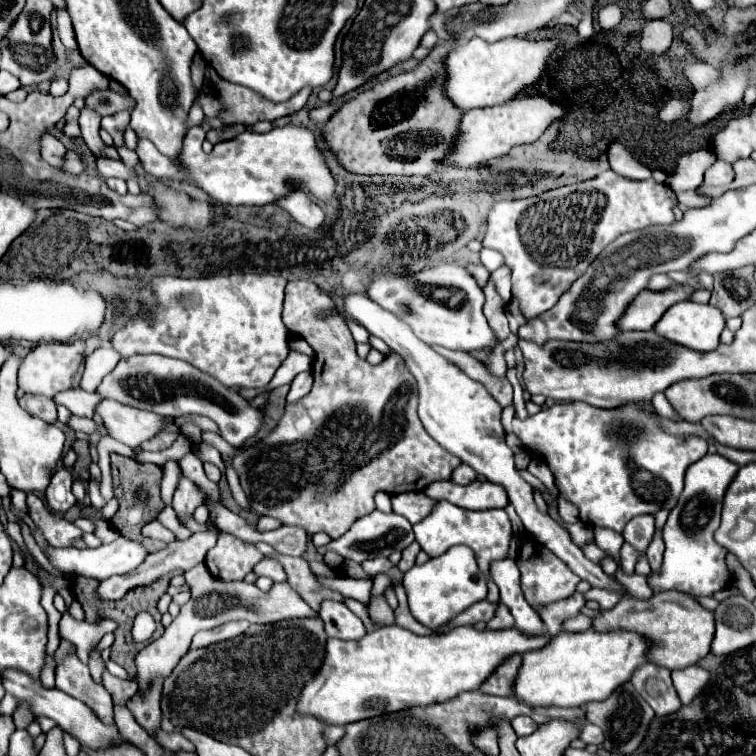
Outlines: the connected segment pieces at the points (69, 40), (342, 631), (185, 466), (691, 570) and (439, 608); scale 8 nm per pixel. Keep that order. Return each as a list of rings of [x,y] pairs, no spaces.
[[[58,11],[58,33],[60,33],[60,39],[62,39],[66,49],[78,51],[78,43],[74,39],[74,31],[72,31],[72,23],[70,23],[68,11]]]
[[[326,599],[326,601],[320,603],[318,615],[324,621],[328,637],[360,639],[362,635],[366,635],[366,629],[362,625],[362,621],[344,603]]]
[[[190,452],[179,461],[184,476],[198,485],[205,493],[219,500],[221,497],[218,484],[209,481],[204,473],[202,461],[197,459],[198,457]]]
[[[718,453],[704,455],[696,465],[688,467],[684,491],[662,529],[666,543],[662,567],[658,573],[648,575],[648,585],[654,593],[678,589],[696,597],[710,597],[730,585],[730,571],[726,567],[728,551],[714,541],[714,531],[721,522],[722,497],[736,473],[738,465]]]
[[[452,547],[440,557],[428,559],[424,565],[414,565],[404,573],[404,587],[408,593],[408,603],[412,615],[426,627],[440,629],[448,619],[456,617],[468,605],[486,599],[486,575],[476,563],[476,555],[470,547]]]

